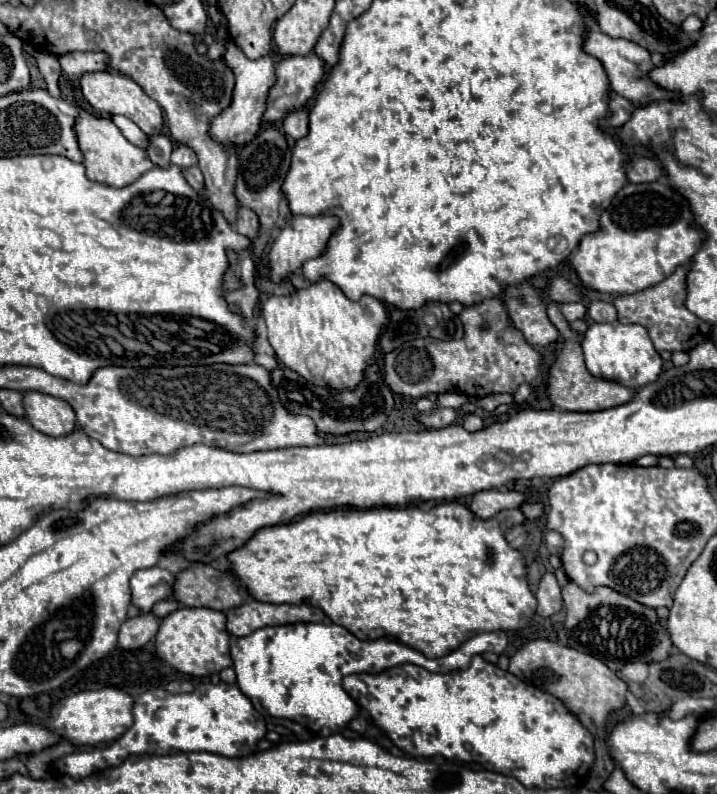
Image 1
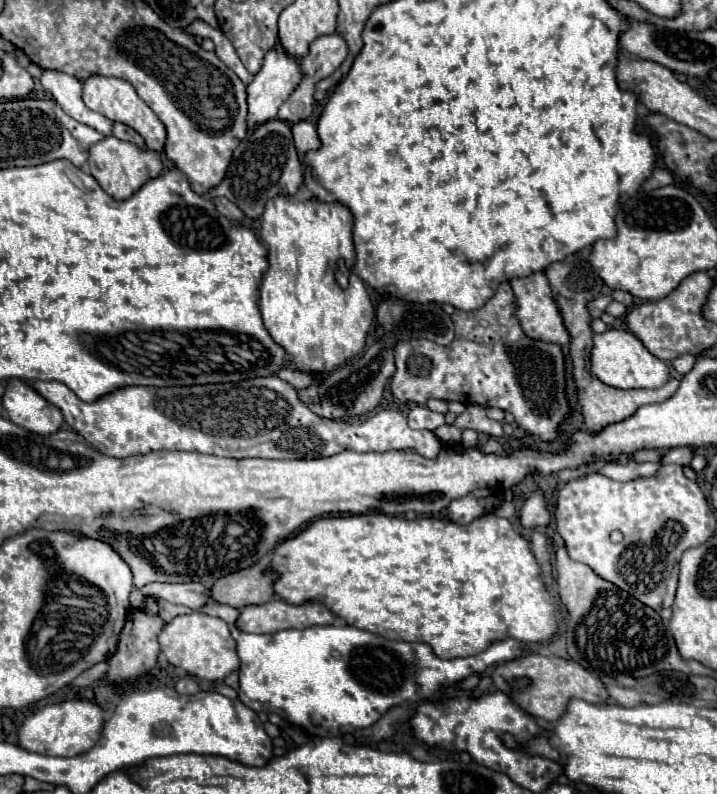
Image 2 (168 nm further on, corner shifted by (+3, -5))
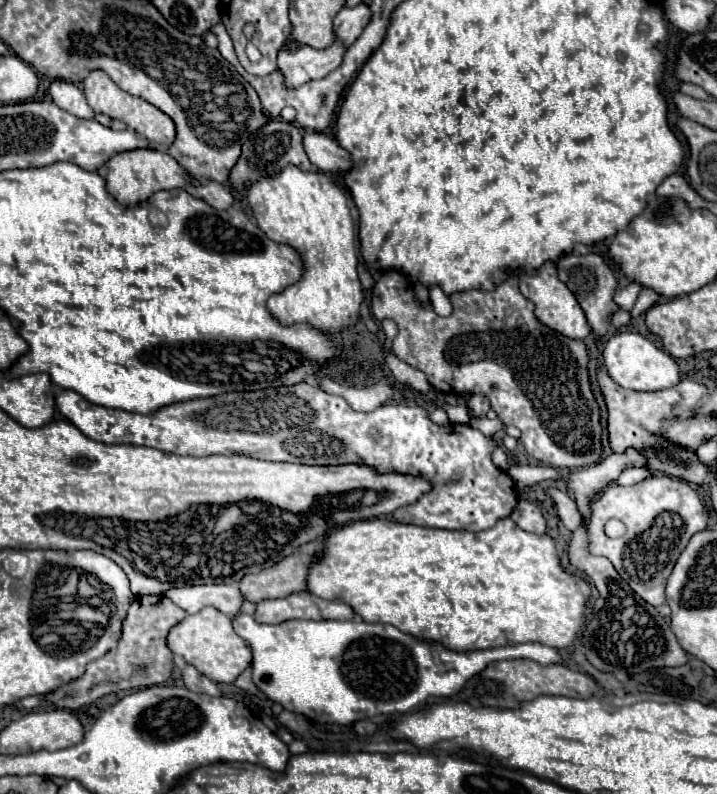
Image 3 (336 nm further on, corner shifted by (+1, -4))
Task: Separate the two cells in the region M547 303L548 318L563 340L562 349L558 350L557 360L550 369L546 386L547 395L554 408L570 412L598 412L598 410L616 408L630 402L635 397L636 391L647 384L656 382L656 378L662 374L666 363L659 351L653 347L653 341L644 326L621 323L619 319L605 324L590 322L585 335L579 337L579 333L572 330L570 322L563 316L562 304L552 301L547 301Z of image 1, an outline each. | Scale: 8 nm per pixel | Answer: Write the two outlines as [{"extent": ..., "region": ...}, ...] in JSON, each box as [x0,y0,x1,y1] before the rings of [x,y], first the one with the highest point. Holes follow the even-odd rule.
[{"extent":[546,301,636,412],"region":[[[547,301],[547,315],[551,323],[557,328],[563,340],[562,349],[558,350],[557,360],[553,363],[548,375],[546,386],[547,395],[554,408],[570,412],[598,412],[609,408],[616,408],[630,402],[636,395],[636,390],[620,385],[620,383],[596,378],[585,367],[581,337],[576,330],[572,330],[570,322],[563,316],[561,306],[557,302]]]},{"extent":[581,320,666,391],"region":[[[618,320],[607,323],[590,322],[589,329],[581,337],[585,367],[596,378],[606,378],[622,386],[639,391],[640,388],[656,382],[666,367],[665,361],[658,350],[653,347],[653,341],[647,329],[640,324],[626,324]]]}]

